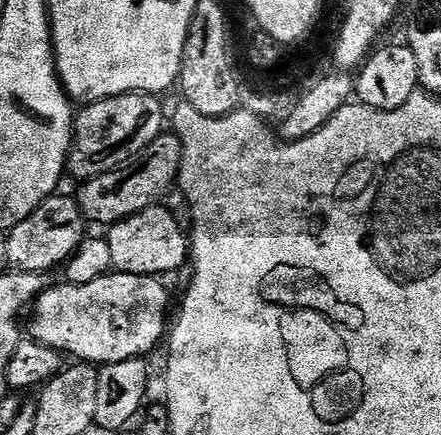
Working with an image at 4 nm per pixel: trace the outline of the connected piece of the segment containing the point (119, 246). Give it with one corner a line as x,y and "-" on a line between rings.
156,204
129,216
120,222
114,222
106,231
105,237
109,244
109,253
113,256
112,267
121,274
136,274
137,276
164,276
171,274
174,270
179,270
189,262
189,234
181,223
175,219
175,214
171,210
166,210
166,205

